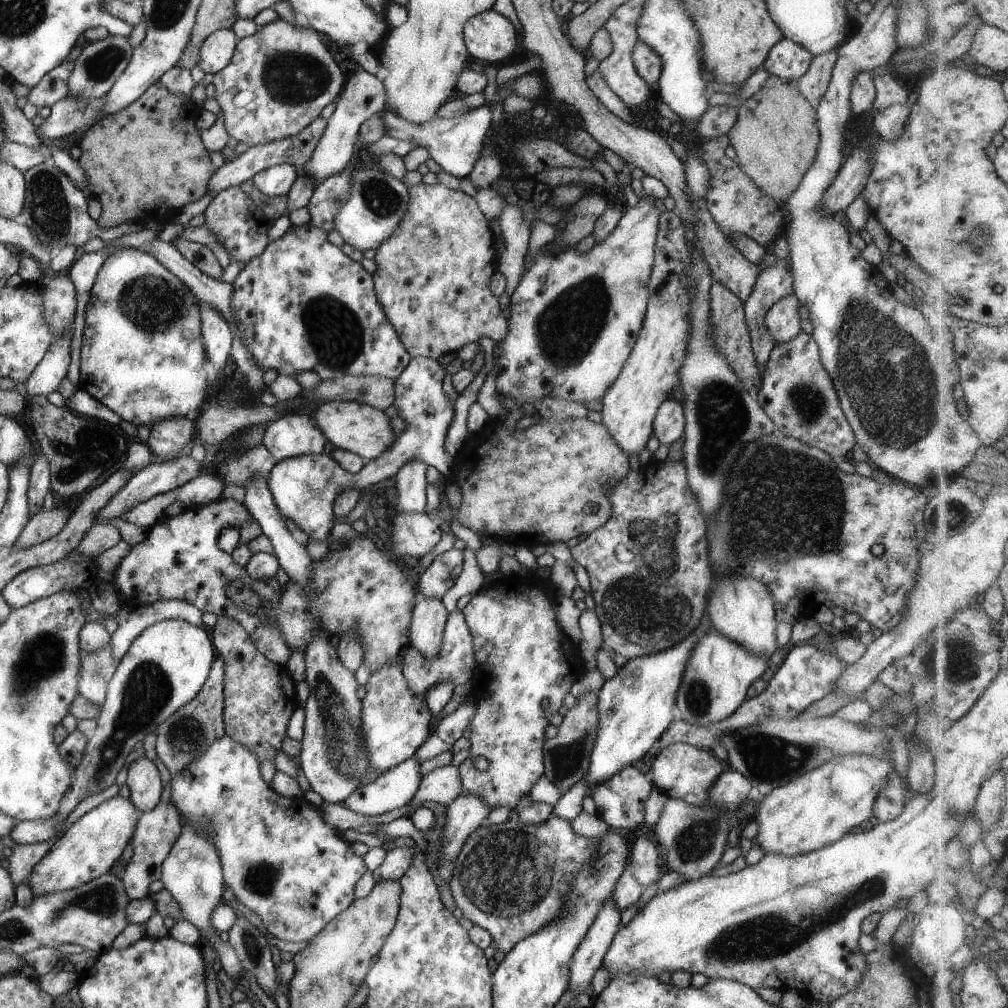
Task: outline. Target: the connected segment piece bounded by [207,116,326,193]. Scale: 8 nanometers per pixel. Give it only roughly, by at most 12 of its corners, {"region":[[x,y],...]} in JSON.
{"region":[[317,116],[299,134],[251,146],[211,174],[207,191],[240,186],[277,164],[296,170],[321,138]]}

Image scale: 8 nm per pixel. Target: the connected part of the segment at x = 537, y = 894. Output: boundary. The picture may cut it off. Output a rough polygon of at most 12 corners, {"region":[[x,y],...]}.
{"region":[[557,816],[463,842],[449,890],[504,955],[595,852]]}

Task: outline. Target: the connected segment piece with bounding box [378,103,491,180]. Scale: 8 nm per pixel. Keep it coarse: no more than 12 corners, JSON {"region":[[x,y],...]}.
{"region":[[484,103],[455,118],[413,124],[378,112],[385,135],[415,142],[465,178],[490,131]]}

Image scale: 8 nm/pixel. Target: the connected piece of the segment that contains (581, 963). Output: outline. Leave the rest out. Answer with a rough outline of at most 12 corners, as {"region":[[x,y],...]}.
{"region":[[611,897],[569,964],[569,990],[581,992],[603,962],[619,924]]}

